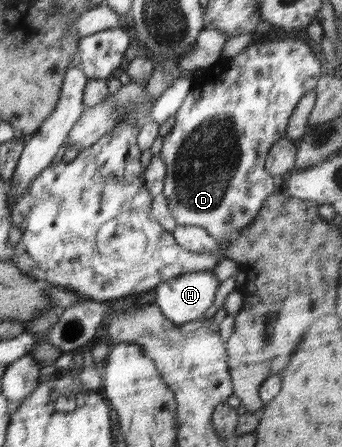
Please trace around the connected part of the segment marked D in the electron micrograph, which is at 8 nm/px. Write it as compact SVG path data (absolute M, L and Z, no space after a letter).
M297 35L293 38L288 37L286 39L281 38L278 41L271 41L262 44L250 44L243 51L234 57L222 57L218 60L219 64L211 66L205 75L194 77L194 84L192 84L192 90L190 94L186 96L186 100L182 102L182 106L178 108L178 112L174 114L176 117L176 124L172 130L164 137L161 152L158 154L164 164L166 165L166 180L164 182L163 195L168 201L170 212L174 217L177 225L190 225L202 227L212 238L216 240L226 239L226 237L232 237L232 233L236 231L242 232L258 214L258 211L264 206L264 200L274 192L280 190L279 182L273 176L266 171L266 156L272 144L278 142L280 138L286 137L286 129L290 122L290 115L294 112L296 104L300 102L300 98L308 92L314 91L318 80L324 75L320 62L314 55L308 45L308 39L306 35Z

